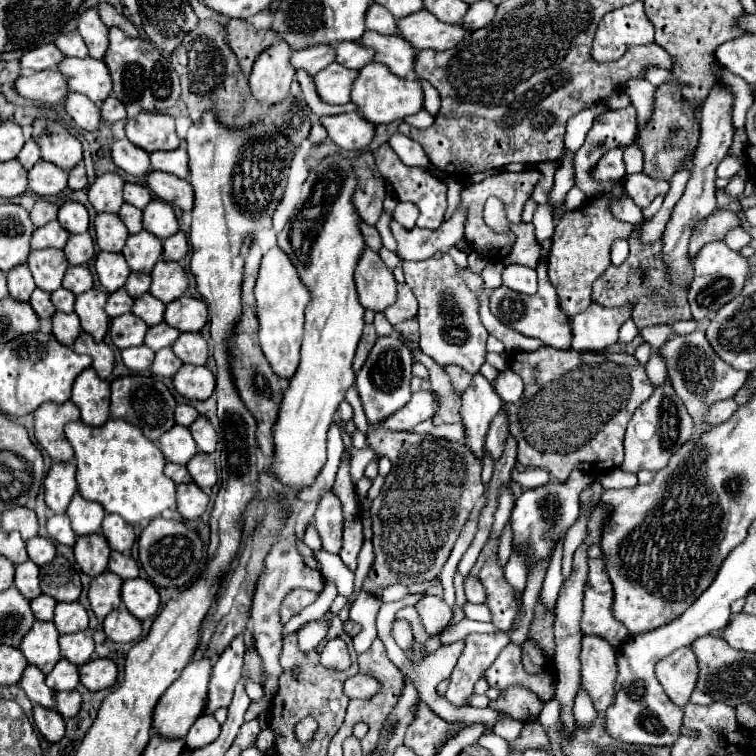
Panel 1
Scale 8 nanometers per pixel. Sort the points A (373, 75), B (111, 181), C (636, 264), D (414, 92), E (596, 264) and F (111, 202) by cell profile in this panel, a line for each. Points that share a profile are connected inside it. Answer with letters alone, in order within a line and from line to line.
A D
B F
C
E

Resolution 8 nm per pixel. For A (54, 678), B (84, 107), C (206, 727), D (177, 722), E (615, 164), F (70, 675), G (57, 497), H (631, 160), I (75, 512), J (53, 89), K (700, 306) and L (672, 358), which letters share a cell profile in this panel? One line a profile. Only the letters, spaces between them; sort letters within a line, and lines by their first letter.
A F
B
C
D
E
G
H
I
J
K
L

